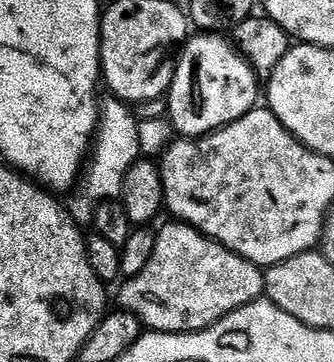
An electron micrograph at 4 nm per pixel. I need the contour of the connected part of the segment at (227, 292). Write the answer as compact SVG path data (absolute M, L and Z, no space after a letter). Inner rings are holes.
M172 222L157 232L155 250L143 271L128 277L118 294L122 309L134 312L146 329L155 332L201 332L213 324L218 324L235 310L262 299L265 289L265 275L258 265L244 260L237 252L232 252L218 240L205 236L198 228L184 222Z

